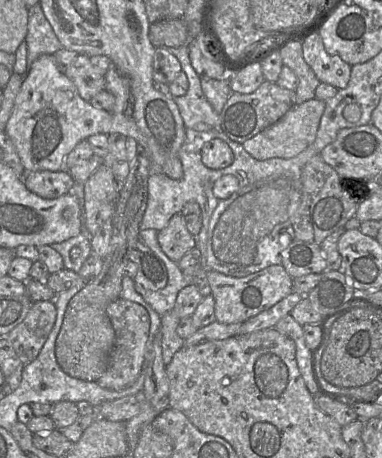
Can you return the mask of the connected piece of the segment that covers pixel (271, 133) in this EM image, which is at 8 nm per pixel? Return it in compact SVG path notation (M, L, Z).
M317 98L295 104L279 121L248 139L242 145L257 160L293 158L314 142L325 107L325 101Z

